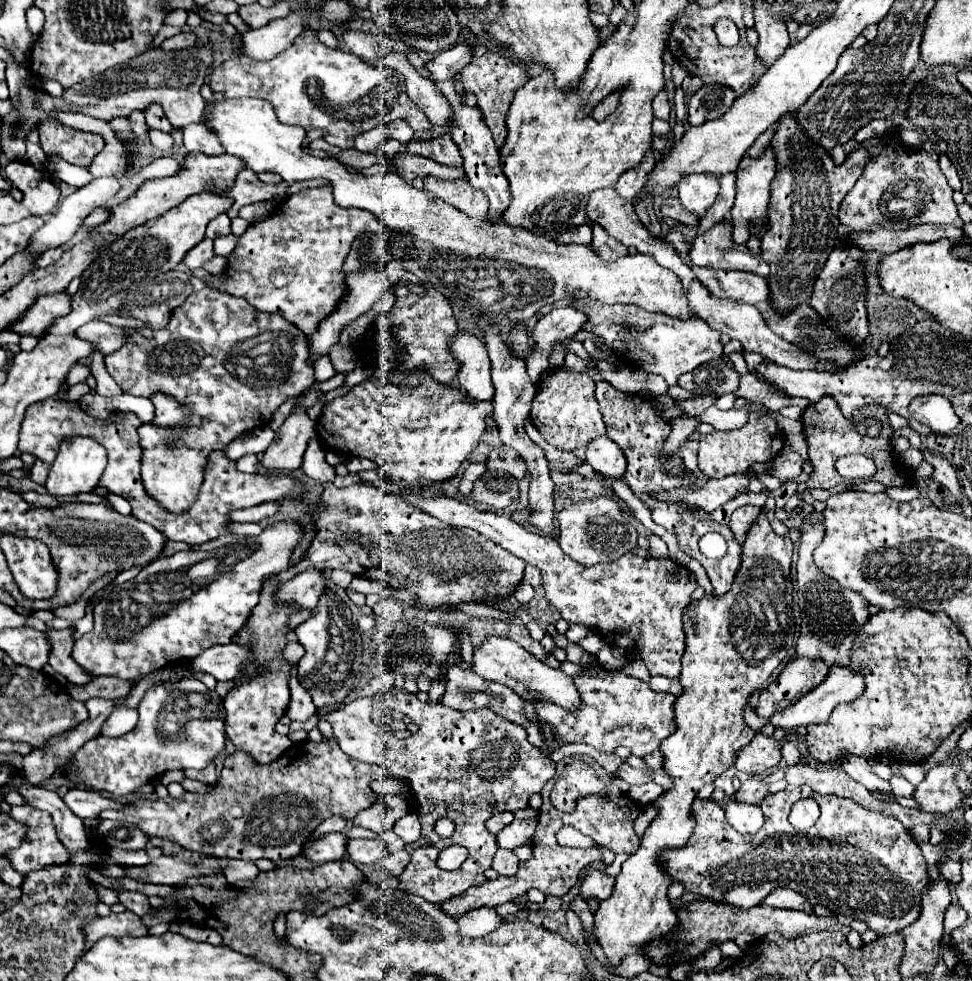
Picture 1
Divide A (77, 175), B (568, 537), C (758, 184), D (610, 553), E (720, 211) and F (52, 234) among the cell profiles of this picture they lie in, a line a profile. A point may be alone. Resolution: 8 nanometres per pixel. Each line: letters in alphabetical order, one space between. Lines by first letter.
A
B D
C
E
F

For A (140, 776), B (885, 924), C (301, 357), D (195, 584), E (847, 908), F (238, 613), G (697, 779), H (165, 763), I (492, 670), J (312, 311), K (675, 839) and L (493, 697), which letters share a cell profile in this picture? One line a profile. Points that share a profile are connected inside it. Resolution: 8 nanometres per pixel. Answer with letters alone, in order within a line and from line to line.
A H
B E
C
D F
G K
I
J
L

